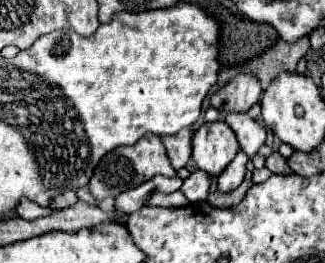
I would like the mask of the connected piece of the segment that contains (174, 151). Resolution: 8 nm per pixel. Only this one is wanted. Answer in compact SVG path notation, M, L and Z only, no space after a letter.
M182 128L174 136L162 136L162 142L166 146L166 154L170 158L170 164L178 170L184 168L190 160L190 146L192 146L192 132L190 128Z

